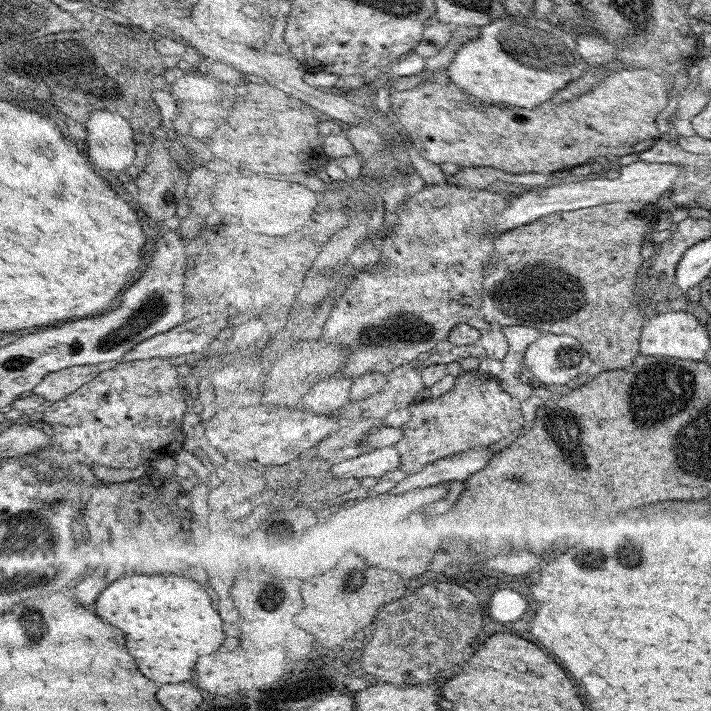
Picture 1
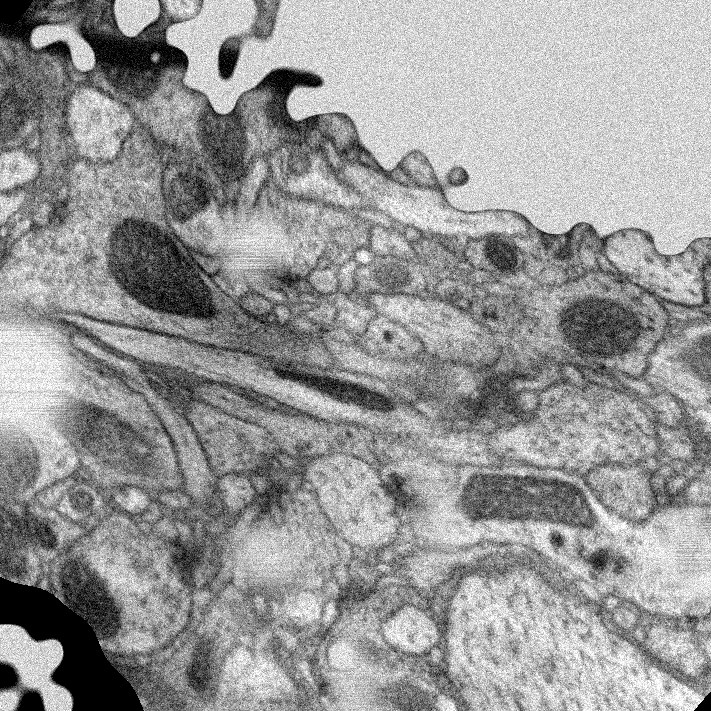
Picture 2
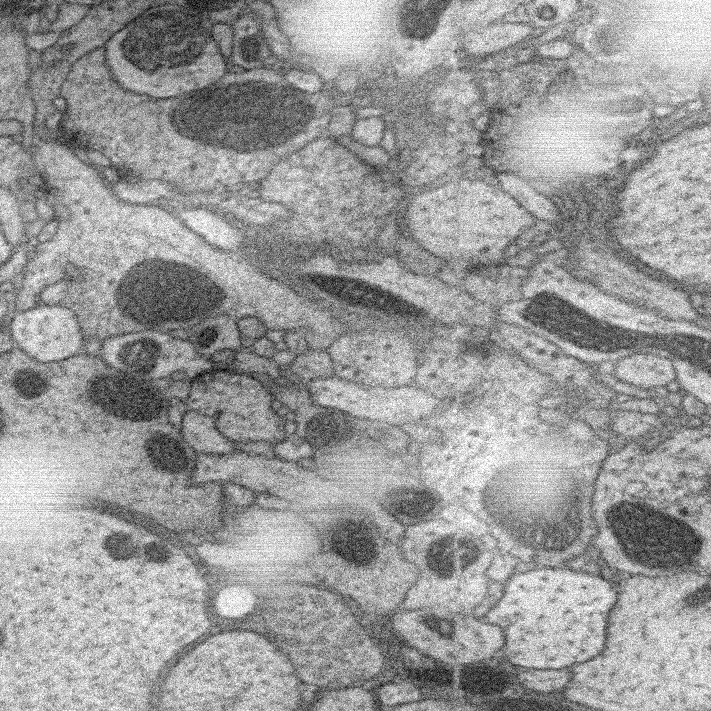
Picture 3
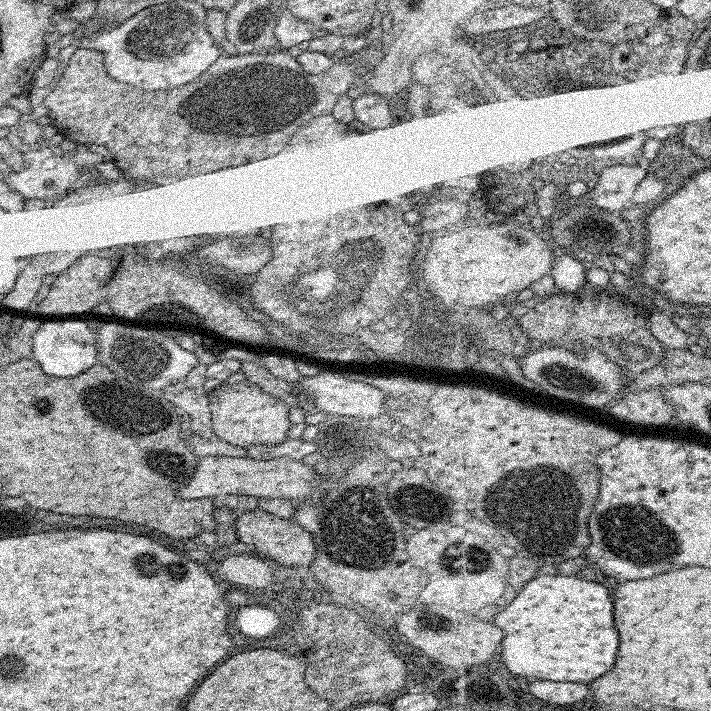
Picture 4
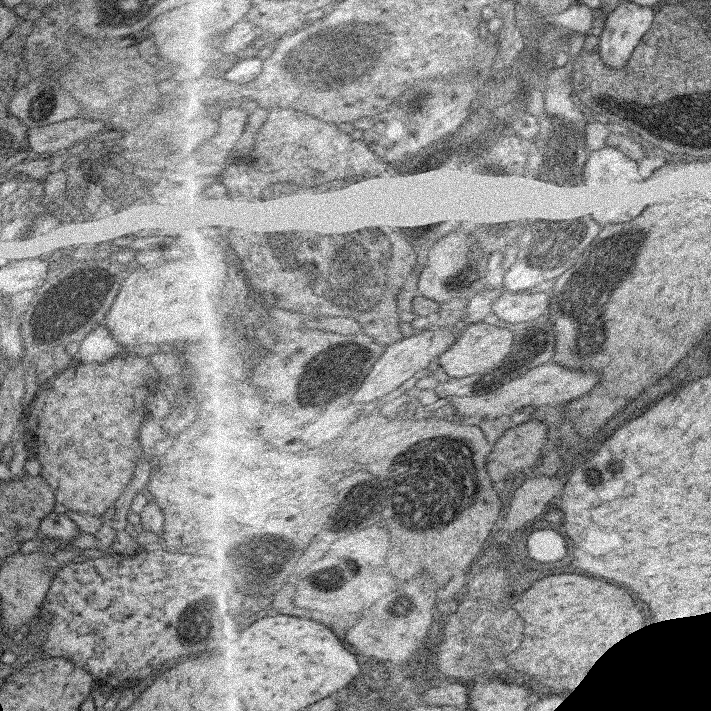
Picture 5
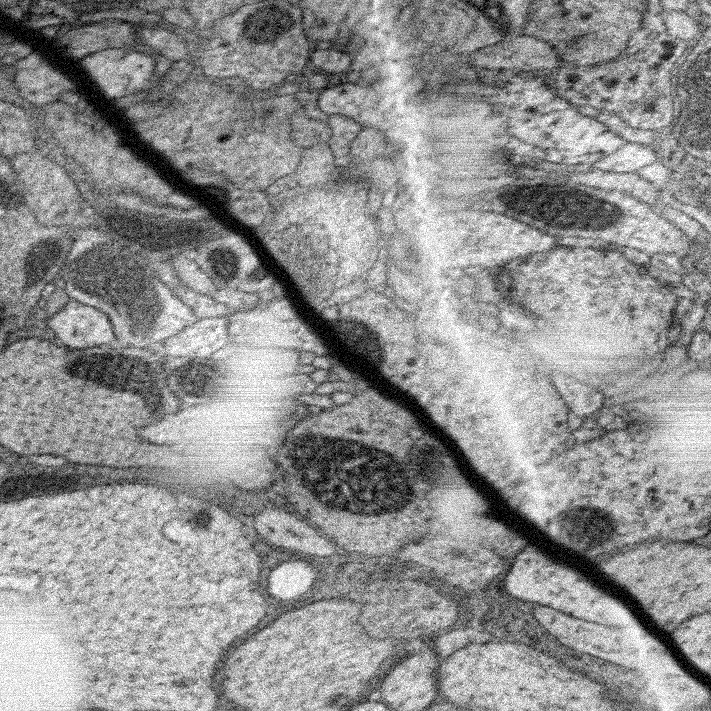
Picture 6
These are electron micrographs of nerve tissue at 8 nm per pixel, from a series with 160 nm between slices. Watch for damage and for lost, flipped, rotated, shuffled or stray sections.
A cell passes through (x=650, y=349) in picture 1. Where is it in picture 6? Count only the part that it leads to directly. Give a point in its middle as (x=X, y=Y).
(x=78, y=327)

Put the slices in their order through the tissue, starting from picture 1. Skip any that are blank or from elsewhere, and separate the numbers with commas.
1, 2, 3, 4, 5, 6

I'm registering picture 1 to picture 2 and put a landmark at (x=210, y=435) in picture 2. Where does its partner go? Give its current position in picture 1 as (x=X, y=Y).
(x=381, y=159)

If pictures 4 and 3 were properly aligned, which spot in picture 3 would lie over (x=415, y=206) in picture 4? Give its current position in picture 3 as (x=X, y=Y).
(x=412, y=162)

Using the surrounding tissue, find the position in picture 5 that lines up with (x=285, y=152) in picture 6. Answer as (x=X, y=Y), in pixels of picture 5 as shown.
(x=312, y=100)

